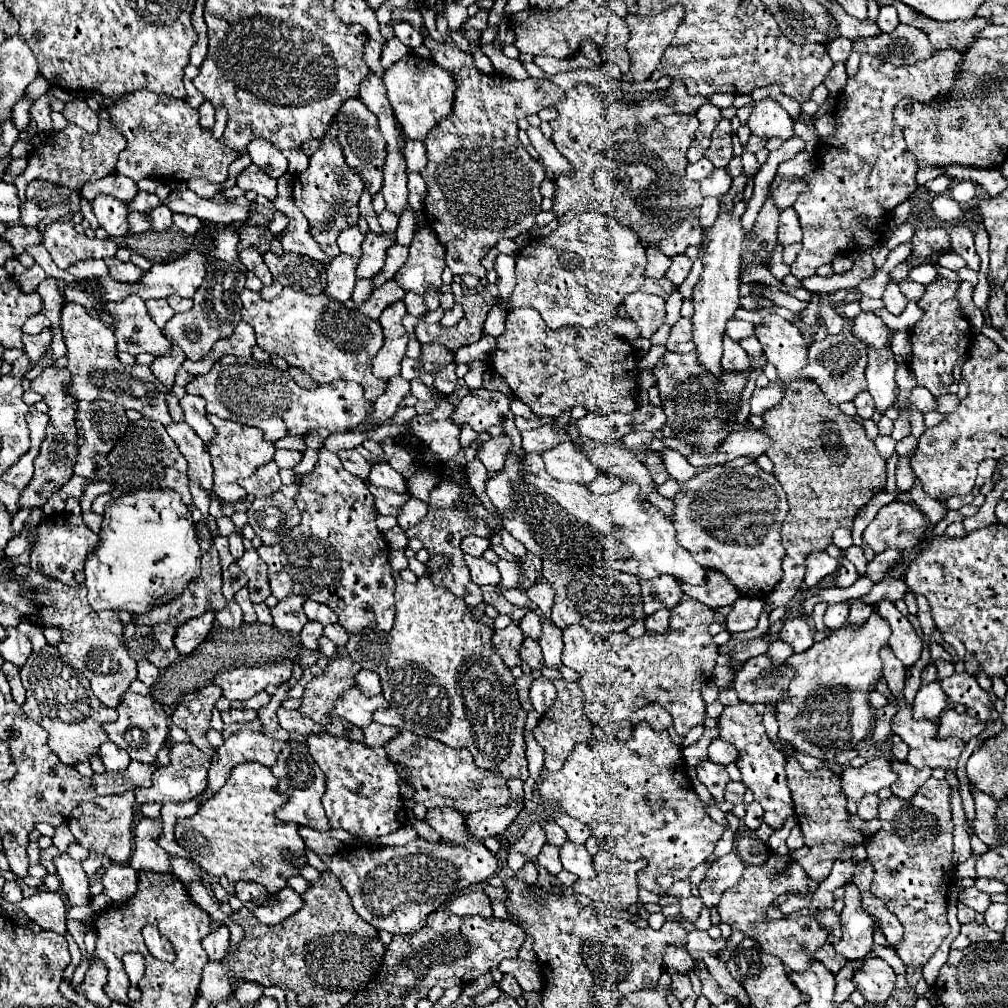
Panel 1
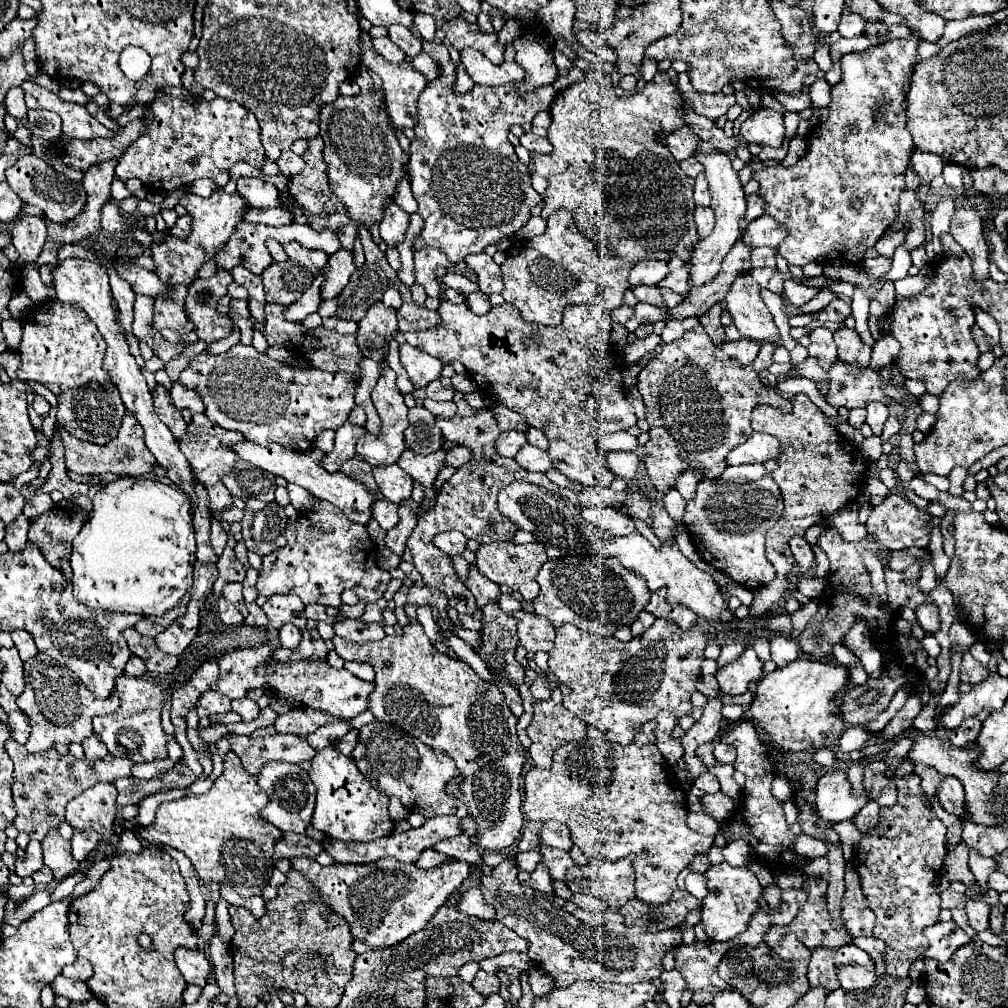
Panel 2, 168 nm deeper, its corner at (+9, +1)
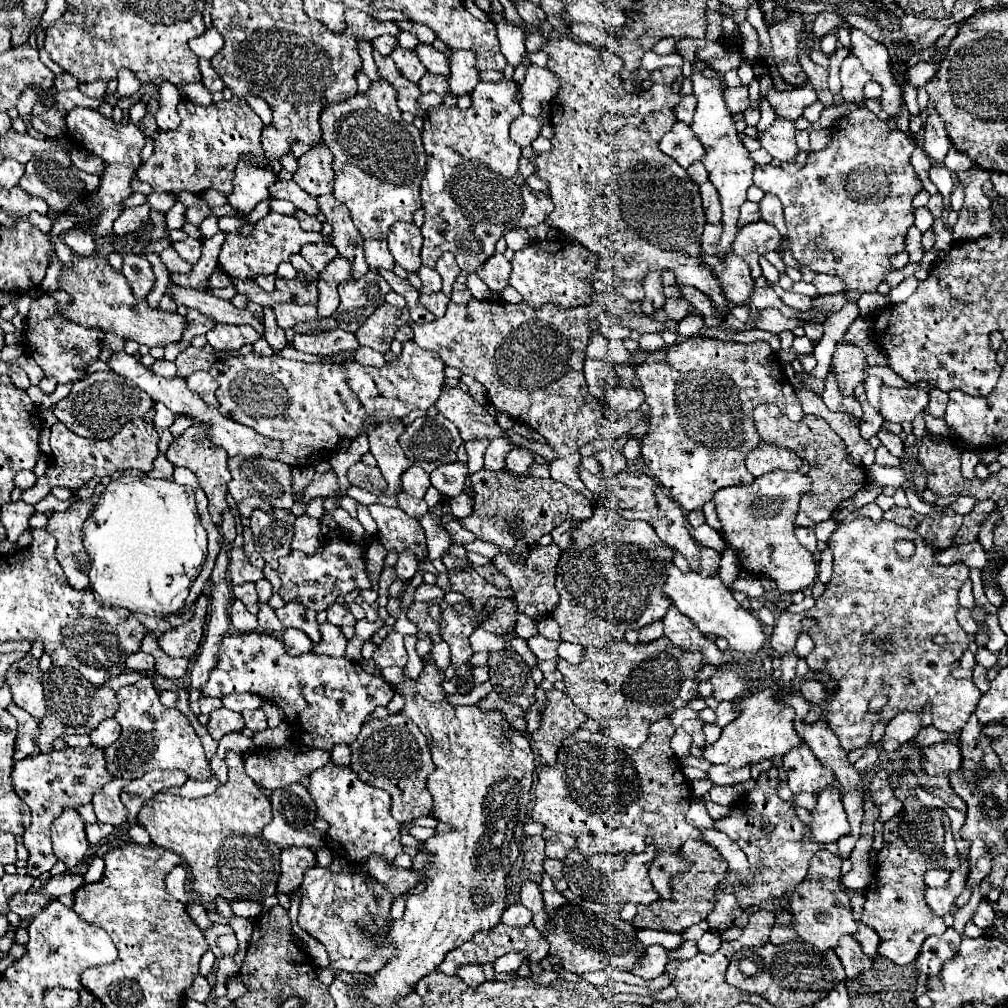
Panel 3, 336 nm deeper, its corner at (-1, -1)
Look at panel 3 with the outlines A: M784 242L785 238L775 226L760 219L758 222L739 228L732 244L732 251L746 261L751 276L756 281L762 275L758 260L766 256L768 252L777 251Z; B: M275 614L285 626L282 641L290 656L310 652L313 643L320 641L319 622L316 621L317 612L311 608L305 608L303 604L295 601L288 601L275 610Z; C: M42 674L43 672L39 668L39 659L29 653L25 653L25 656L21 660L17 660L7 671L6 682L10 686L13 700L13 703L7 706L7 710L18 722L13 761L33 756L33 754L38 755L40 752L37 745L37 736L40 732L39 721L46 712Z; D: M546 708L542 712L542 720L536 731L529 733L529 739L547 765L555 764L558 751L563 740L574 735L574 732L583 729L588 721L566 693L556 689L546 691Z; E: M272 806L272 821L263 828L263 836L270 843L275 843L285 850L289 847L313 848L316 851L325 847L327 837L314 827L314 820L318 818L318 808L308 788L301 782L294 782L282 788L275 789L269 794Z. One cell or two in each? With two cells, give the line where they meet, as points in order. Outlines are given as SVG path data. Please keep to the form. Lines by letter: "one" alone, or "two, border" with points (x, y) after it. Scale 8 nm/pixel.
A: one
B: two, border (285, 628), (290, 626), (300, 629), (312, 643)
C: two, border (12, 703), (17, 704), (38, 721)
D: one
E: one

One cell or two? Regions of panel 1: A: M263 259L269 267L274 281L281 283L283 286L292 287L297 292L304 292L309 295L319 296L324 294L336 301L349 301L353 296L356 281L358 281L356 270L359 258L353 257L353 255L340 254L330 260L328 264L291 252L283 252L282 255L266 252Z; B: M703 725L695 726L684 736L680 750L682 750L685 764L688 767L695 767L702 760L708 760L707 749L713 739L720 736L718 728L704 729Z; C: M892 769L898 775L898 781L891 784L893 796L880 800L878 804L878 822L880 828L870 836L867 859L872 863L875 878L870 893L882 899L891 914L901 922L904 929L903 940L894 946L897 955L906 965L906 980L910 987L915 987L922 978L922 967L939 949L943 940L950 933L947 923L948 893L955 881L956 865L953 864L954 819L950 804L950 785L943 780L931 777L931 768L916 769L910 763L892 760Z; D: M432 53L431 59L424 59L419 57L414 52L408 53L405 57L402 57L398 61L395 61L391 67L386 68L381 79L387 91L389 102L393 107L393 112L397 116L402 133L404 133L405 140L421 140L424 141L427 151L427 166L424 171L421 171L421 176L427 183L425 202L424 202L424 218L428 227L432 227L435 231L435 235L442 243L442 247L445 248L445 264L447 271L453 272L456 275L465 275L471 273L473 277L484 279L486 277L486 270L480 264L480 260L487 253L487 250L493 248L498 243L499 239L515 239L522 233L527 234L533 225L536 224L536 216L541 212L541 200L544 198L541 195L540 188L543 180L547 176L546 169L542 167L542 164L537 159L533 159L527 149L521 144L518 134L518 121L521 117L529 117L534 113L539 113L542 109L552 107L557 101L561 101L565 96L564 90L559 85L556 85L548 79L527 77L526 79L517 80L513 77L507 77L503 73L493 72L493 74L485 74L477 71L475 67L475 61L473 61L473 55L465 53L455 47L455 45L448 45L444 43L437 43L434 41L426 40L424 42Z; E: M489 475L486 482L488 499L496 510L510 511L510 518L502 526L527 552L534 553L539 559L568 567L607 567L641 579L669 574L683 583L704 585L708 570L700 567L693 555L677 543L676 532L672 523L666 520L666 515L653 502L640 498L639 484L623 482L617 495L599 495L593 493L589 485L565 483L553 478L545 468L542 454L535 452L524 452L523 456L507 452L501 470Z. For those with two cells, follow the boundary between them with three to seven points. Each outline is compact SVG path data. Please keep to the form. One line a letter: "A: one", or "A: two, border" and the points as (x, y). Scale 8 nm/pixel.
A: two, border (326, 264), (327, 282), (324, 293)
B: two, border (706, 730), (697, 740), (682, 750)
C: two, border (930, 776), (908, 798), (893, 795)
D: two, border (431, 60), (453, 74), (456, 91), (452, 112), (442, 119), (424, 140)
E: one

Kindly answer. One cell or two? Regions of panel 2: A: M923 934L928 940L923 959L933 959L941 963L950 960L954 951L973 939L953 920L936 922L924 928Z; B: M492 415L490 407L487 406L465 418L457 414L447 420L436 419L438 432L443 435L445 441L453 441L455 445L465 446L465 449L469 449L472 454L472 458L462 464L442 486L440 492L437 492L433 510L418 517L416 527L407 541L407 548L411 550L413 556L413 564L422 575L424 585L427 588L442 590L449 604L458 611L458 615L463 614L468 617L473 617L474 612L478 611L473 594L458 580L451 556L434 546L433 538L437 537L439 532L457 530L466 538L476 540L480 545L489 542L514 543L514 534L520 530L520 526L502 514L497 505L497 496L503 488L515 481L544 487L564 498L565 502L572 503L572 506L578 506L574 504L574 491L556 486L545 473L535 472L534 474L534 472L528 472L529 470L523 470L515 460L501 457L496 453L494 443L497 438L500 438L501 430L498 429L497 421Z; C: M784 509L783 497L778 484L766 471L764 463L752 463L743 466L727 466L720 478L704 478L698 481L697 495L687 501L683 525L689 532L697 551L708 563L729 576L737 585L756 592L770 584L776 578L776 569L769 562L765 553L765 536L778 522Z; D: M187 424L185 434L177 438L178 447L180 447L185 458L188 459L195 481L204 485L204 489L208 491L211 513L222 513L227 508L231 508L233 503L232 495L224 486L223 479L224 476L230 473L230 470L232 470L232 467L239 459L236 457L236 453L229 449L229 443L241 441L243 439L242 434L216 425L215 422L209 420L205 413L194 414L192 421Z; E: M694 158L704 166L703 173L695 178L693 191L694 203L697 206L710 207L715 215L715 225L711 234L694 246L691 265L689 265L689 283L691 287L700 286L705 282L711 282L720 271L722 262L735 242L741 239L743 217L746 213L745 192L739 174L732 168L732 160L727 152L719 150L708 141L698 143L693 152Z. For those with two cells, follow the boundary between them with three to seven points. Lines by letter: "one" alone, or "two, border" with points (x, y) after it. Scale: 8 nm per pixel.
A: one
B: one
C: one
D: one
E: two, border (703, 173), (710, 195), (710, 206)

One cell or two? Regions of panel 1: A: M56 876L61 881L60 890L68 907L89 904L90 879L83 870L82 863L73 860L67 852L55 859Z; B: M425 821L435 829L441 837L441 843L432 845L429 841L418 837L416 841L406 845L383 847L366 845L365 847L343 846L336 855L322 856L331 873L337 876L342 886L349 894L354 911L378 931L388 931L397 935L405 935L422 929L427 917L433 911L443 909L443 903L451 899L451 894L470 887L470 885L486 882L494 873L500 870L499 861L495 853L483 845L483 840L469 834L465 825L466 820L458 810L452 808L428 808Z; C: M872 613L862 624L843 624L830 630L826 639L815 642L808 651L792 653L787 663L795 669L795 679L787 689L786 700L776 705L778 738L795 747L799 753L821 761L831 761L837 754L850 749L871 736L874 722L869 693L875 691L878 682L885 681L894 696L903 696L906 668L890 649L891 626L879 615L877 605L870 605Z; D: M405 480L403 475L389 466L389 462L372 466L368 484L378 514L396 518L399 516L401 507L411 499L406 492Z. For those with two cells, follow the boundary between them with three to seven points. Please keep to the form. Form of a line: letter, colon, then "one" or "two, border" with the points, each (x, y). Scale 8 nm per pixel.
A: one
B: one
C: two, border (889, 648), (886, 647), (879, 654), (883, 664), (882, 678)
D: two, border (369, 484), (381, 486), (395, 492), (406, 492)

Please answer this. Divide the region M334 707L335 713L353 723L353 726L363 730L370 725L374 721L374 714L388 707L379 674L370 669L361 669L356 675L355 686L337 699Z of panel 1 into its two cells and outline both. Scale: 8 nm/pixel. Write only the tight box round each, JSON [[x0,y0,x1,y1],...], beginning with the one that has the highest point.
[[356,669,382,696],[334,684,388,727]]

